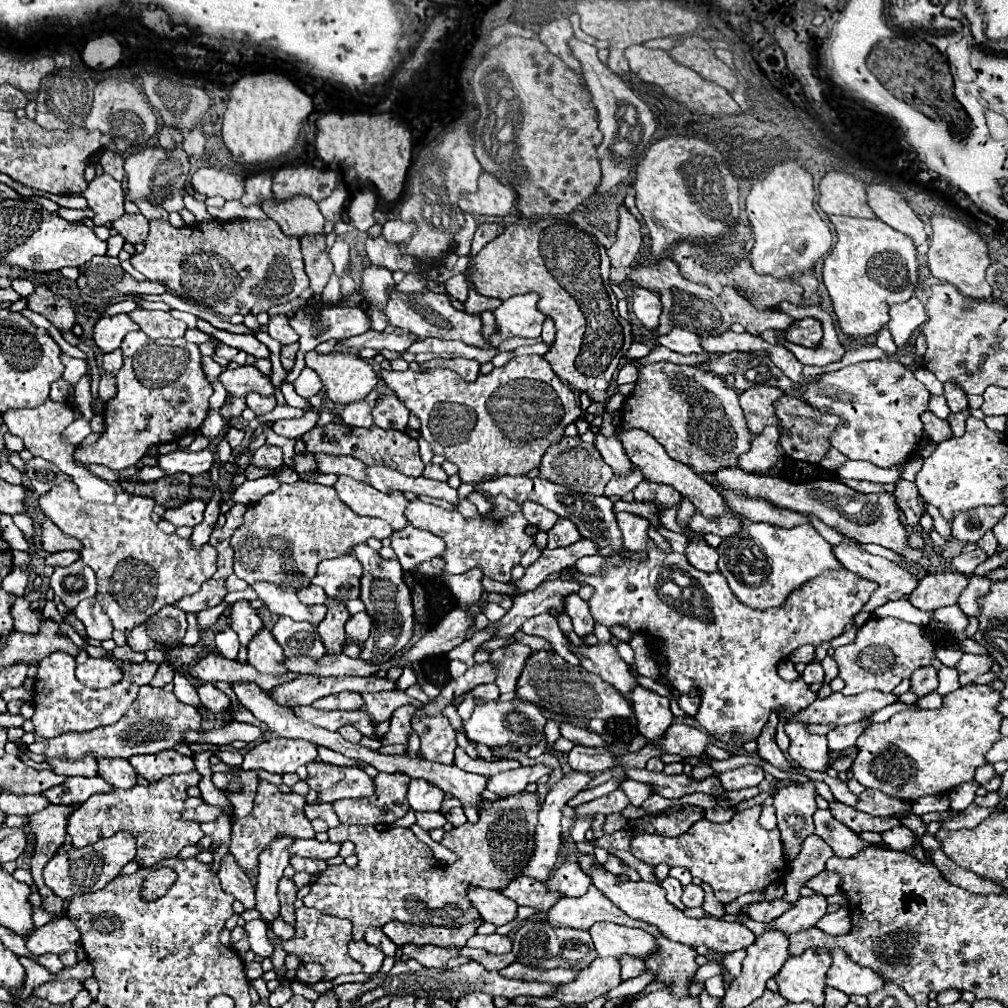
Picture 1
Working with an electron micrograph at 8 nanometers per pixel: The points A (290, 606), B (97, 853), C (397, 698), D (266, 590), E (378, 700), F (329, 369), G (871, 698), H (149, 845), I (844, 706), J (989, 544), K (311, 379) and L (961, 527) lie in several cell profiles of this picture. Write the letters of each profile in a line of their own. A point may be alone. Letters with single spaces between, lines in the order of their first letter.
A D
B
C E
F
G I
H
J
K
L

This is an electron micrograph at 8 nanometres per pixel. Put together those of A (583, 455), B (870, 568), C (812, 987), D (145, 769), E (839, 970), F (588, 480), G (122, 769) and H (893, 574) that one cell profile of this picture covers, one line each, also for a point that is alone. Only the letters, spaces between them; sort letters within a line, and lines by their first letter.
A F
B H
C
D
E
G

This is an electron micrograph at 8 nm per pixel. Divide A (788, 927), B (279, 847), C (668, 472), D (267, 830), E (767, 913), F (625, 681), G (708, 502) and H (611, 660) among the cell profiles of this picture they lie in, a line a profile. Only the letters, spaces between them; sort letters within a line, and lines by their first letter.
A
B
C G
D
E
F H

